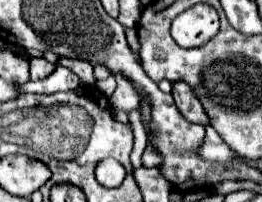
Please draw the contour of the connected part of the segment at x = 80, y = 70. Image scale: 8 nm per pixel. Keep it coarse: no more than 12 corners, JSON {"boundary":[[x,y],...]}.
{"boundary":[[59,58],[59,66],[71,68],[84,84],[95,82],[93,66],[83,60]]}

